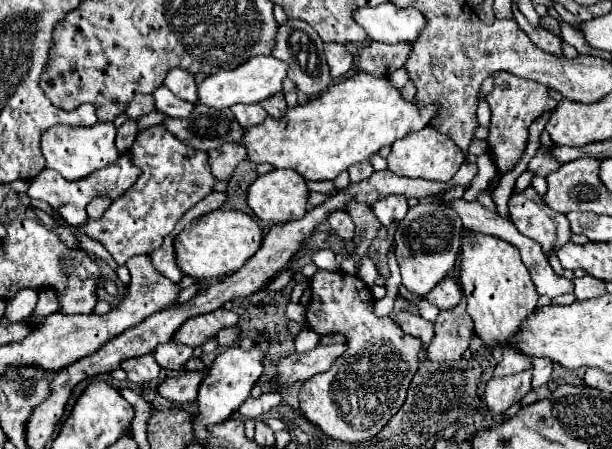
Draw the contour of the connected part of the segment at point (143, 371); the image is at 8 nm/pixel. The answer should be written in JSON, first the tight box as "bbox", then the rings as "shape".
{"bbox":[120,355,160,383],"shape":[[[142,355],[142,357],[126,359],[120,367],[126,371],[126,379],[132,381],[132,383],[152,381],[160,373],[160,367],[158,367],[158,363],[154,361],[152,355]]]}

